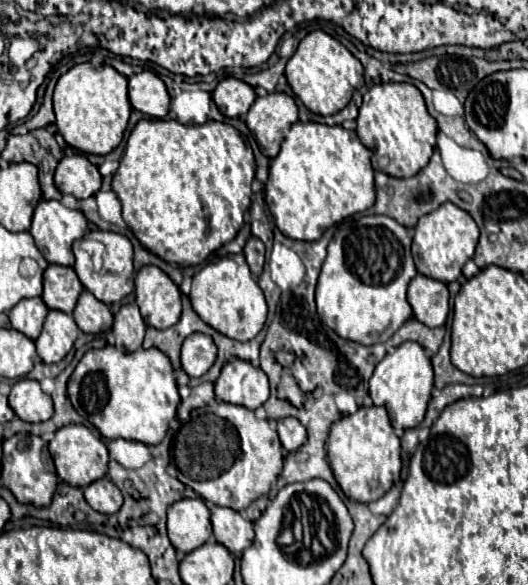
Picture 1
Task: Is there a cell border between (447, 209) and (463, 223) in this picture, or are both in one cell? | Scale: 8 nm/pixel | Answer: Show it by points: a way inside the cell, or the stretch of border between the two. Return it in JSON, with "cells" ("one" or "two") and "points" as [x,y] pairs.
{"cells":"one","points":[[454,217]]}

